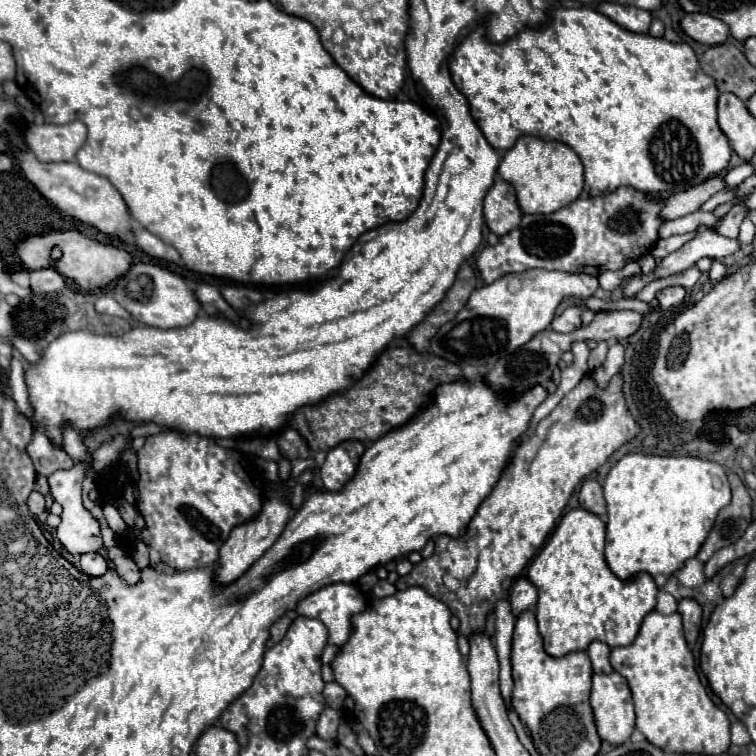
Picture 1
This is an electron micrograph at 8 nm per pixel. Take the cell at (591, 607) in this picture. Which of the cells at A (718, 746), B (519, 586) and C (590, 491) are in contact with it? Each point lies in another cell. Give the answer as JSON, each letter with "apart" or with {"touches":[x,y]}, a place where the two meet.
{"A":{"touches":[637,634]},"B":{"touches":[535,587]},"C":{"touches":[592,512]}}

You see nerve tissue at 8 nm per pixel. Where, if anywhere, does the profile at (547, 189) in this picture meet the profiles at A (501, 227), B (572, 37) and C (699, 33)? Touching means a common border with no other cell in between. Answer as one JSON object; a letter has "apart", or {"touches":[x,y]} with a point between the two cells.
{"A":{"touches":[514,192]},"B":{"touches":[558,142]},"C":"apart"}

